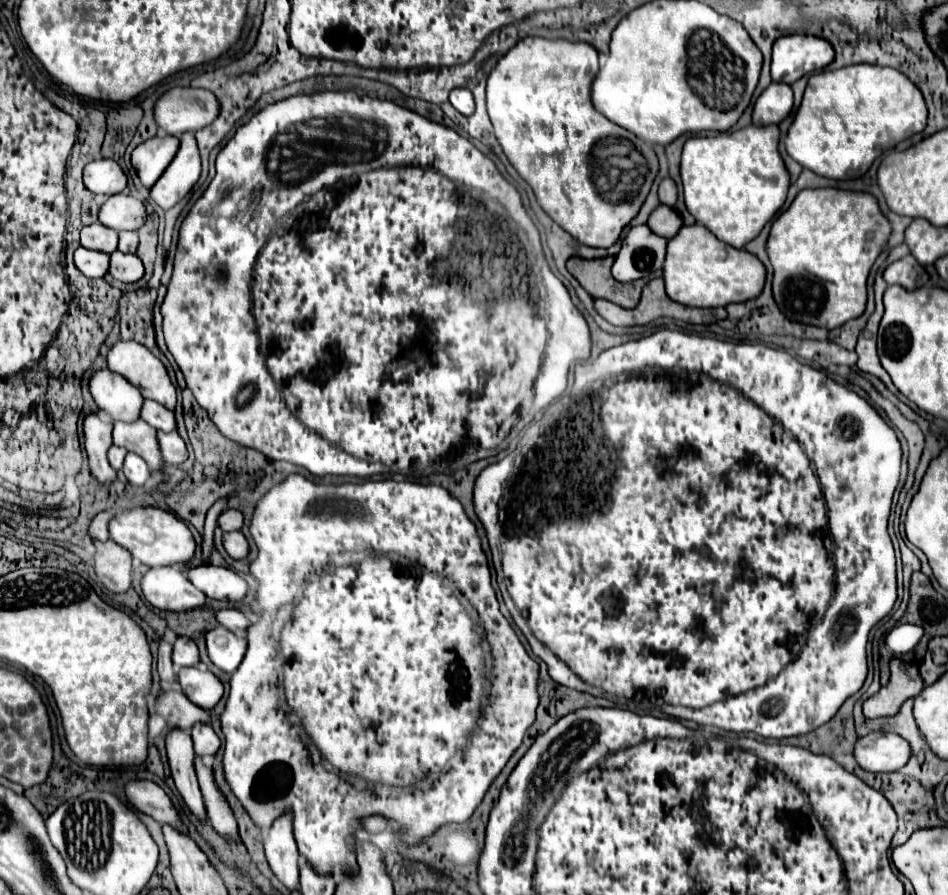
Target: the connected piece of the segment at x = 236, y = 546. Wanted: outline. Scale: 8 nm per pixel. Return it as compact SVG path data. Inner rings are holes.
M241 532L223 534L223 548L231 558L245 558L249 552L249 544Z

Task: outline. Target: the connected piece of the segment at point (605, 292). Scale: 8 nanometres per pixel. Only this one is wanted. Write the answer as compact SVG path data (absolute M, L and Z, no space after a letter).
M573 256L567 260L567 270L593 298L605 298L621 308L635 308L641 298L641 288L645 282L643 280L633 280L629 284L617 282L611 276L611 264L613 256L593 260Z

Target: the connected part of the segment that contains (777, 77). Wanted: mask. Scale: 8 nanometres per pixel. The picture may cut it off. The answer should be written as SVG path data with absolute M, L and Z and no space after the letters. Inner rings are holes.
M791 34L773 44L771 78L773 82L793 84L807 72L825 68L833 62L833 46L817 36Z

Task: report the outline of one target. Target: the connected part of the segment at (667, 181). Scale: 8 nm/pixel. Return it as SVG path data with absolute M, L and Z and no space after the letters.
M663 178L661 184L659 184L659 200L661 204L667 204L667 206L675 206L677 202L677 186L671 178Z

